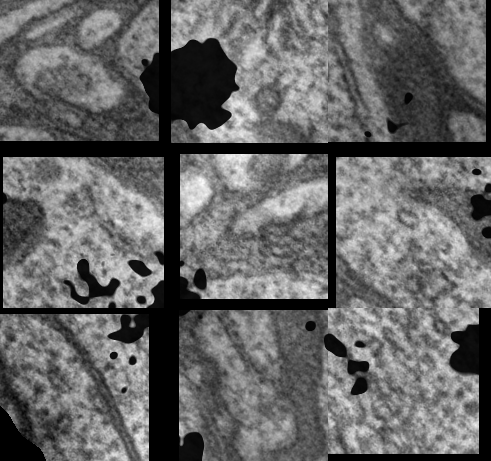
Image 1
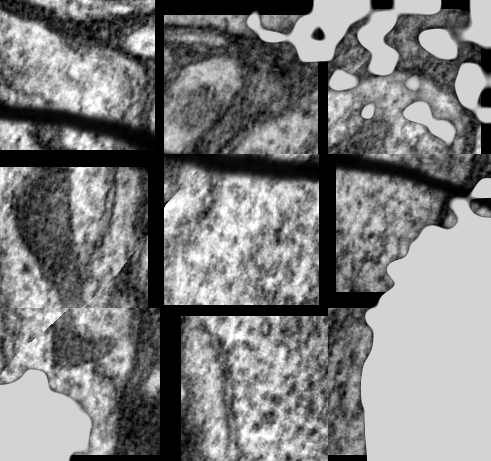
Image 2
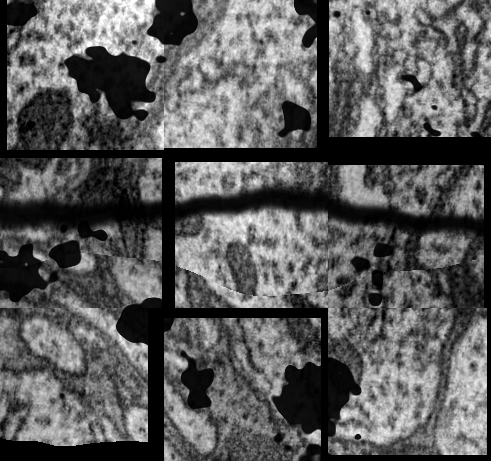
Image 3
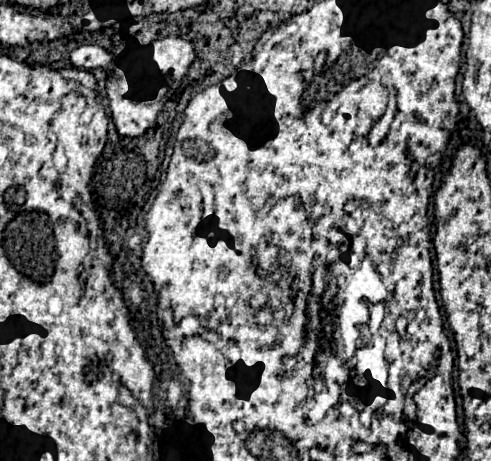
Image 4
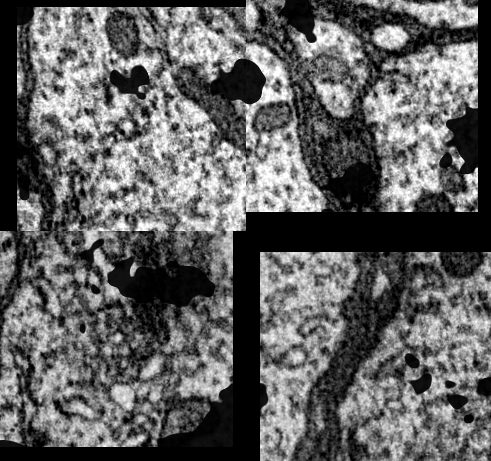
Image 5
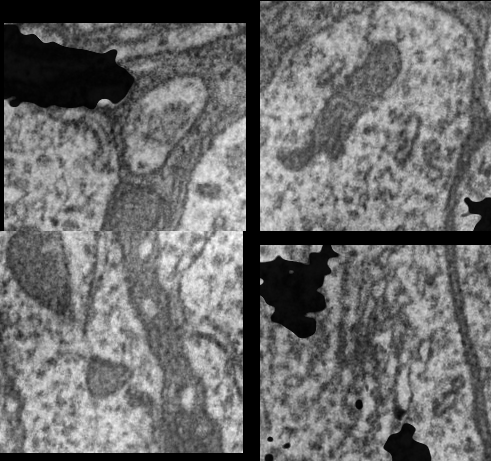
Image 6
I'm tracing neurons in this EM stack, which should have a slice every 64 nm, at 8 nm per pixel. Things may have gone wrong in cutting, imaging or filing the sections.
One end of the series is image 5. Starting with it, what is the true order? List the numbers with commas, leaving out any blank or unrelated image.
5, 3, 4, 6, 2, 1

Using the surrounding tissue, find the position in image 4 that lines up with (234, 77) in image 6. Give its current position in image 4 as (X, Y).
(227, 39)

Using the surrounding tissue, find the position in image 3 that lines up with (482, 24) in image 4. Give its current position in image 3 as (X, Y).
(446, 424)

